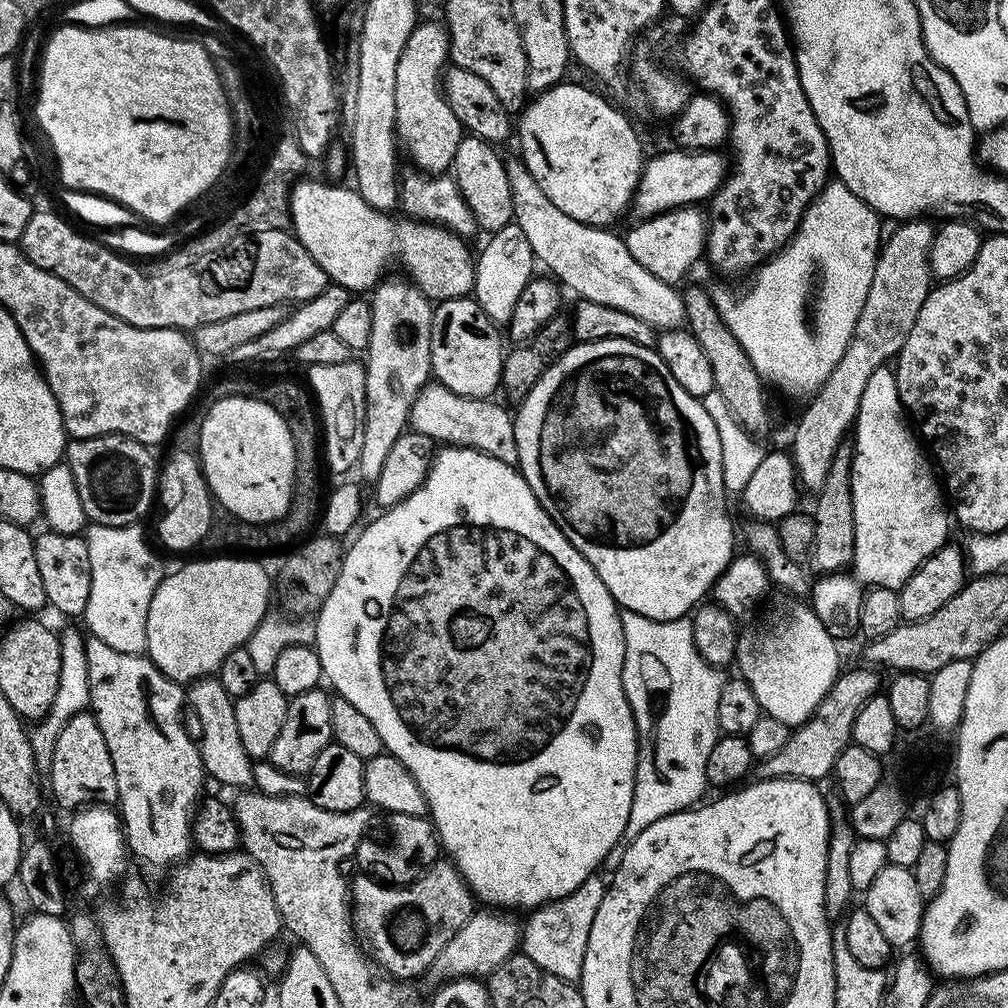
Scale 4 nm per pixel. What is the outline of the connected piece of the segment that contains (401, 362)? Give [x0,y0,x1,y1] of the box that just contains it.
[358,278,433,482]

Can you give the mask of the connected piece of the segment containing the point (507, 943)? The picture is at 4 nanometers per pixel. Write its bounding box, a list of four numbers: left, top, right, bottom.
[422,910,522,990]

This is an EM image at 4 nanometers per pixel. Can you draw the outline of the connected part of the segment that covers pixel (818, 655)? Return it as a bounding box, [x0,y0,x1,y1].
[735,601,842,728]

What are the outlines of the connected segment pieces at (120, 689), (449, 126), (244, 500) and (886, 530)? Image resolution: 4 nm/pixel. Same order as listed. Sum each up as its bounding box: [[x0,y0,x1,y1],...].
[[84,635,206,869],[394,20,466,174],[198,396,296,526],[850,366,950,590]]

